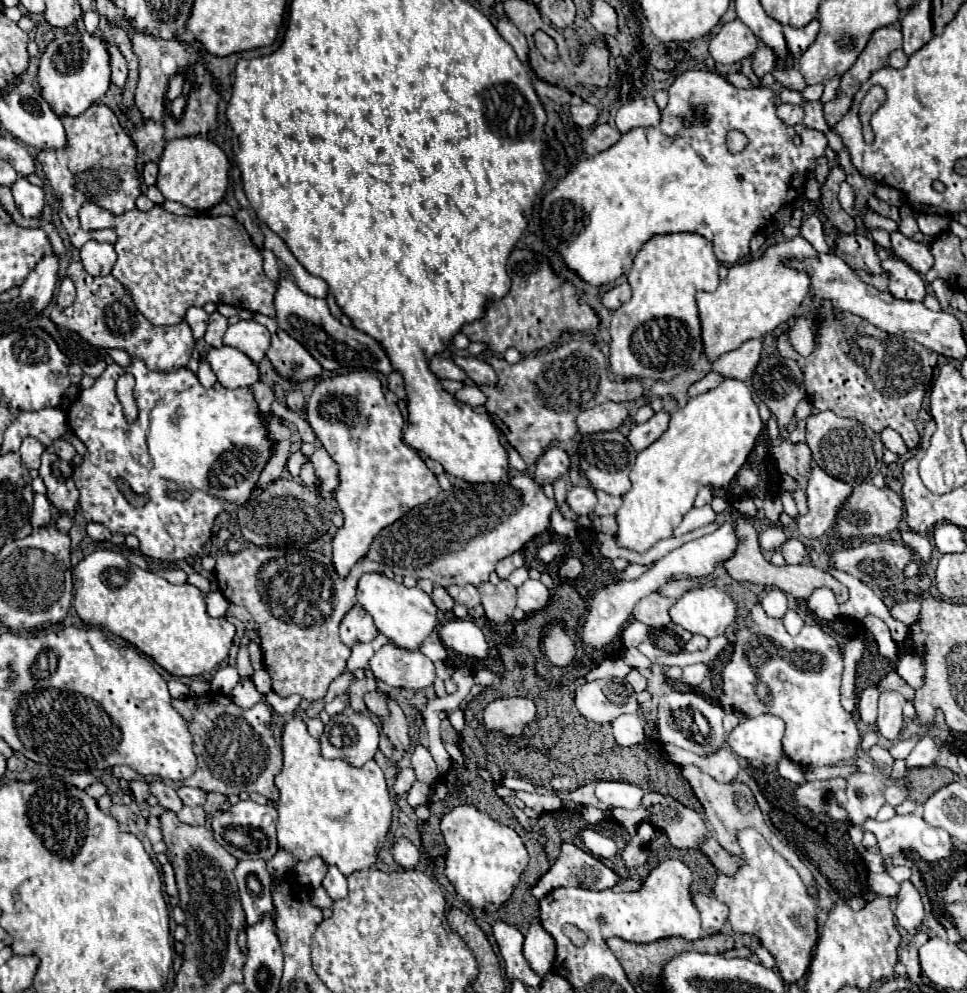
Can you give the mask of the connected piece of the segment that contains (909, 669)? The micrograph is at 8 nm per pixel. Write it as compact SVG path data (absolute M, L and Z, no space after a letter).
M905 654L899 664L897 664L897 674L911 686L911 688L921 688L923 686L923 674L925 674L925 664L921 656L917 654Z

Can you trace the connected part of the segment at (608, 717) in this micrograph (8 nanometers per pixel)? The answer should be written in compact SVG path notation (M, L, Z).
M605 678L583 684L575 694L575 704L587 720L607 724L621 714L635 714L637 694L629 682Z

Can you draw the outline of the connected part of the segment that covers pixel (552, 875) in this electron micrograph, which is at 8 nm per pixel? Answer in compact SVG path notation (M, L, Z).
M563 842L559 858L555 864L529 888L535 898L543 898L547 892L559 886L579 886L589 890L613 888L619 882L619 876L607 868L601 860L589 852L577 848L575 844Z

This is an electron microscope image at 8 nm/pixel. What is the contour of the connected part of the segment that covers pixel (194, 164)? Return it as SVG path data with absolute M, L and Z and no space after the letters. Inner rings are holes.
M199 136L171 140L165 146L163 158L159 160L157 166L159 166L157 188L167 200L181 202L195 210L209 210L225 198L231 166L225 152L209 140L203 140Z

